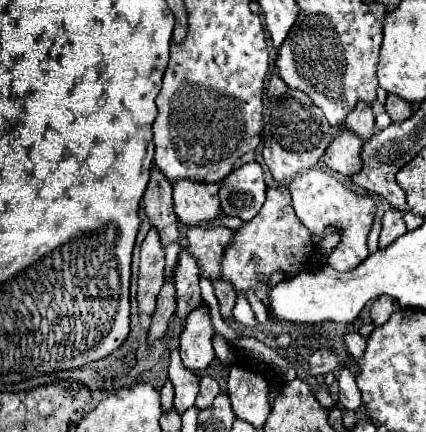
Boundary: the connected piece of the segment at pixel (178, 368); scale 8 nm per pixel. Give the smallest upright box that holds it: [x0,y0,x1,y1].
[168,347,200,416]

